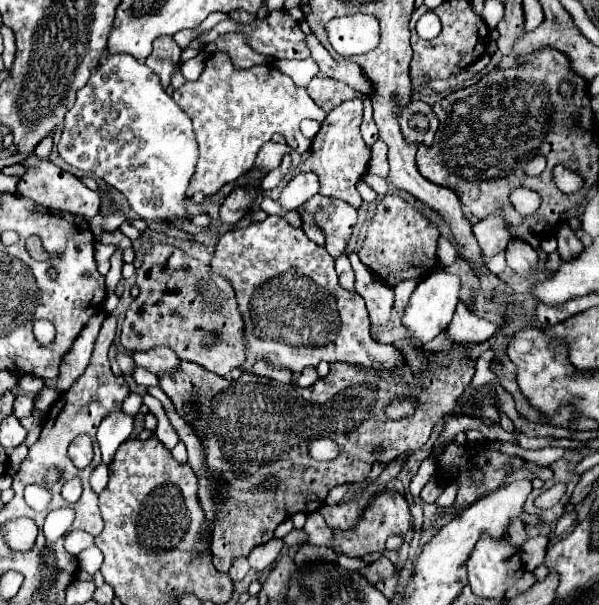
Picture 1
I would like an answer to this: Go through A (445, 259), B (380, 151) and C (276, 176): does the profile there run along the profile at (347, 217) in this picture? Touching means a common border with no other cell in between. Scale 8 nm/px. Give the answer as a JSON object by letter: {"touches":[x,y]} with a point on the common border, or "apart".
{"A":"apart","B":"apart","C":"apart"}

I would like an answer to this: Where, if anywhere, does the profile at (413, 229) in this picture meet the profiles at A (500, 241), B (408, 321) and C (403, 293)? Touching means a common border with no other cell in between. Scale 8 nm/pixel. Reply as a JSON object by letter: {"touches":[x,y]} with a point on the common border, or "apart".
{"A":"apart","B":{"touches":[426,275]},"C":{"touches":[404,279]}}

